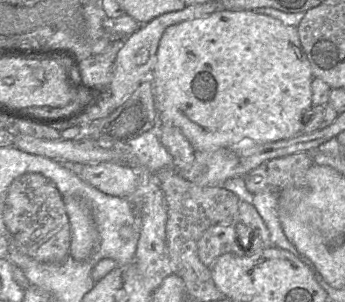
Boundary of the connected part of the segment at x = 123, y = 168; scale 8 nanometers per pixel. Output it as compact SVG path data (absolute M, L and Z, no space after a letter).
M111 162L83 166L78 176L105 194L126 198L137 188L138 176L131 166Z

